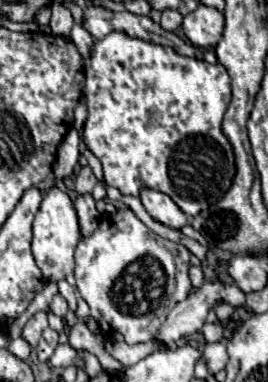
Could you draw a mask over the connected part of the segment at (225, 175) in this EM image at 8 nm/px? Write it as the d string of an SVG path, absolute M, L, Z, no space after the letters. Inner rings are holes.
M110 32L92 44L84 76L88 118L82 138L102 162L108 186L130 196L140 196L144 188L164 192L188 216L224 196L236 168L220 128L230 102L230 76L222 64L184 58L168 46Z

